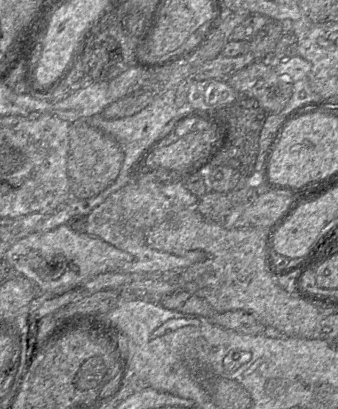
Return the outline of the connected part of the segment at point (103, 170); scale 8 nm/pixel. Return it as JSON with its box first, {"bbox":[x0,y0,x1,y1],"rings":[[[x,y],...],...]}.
{"bbox":[67,121,123,198],"rings":[[[84,121],[70,123],[67,159],[70,194],[77,198],[90,198],[97,195],[116,180],[123,161],[123,150],[112,136]]]}

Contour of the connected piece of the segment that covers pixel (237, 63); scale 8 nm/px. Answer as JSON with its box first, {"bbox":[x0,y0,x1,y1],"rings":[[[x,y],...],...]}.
{"bbox":[194,52,255,81],"rings":[[[248,52],[236,57],[218,56],[200,66],[194,67],[194,80],[215,79],[228,81],[231,76],[255,62],[253,55]]]}

